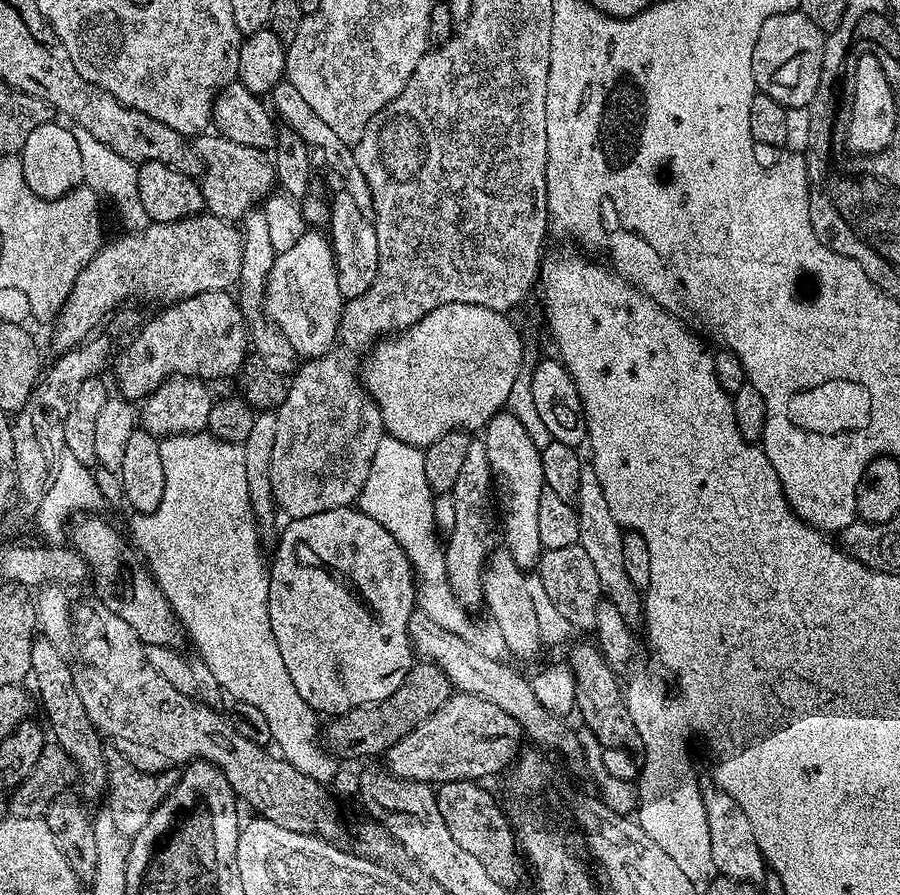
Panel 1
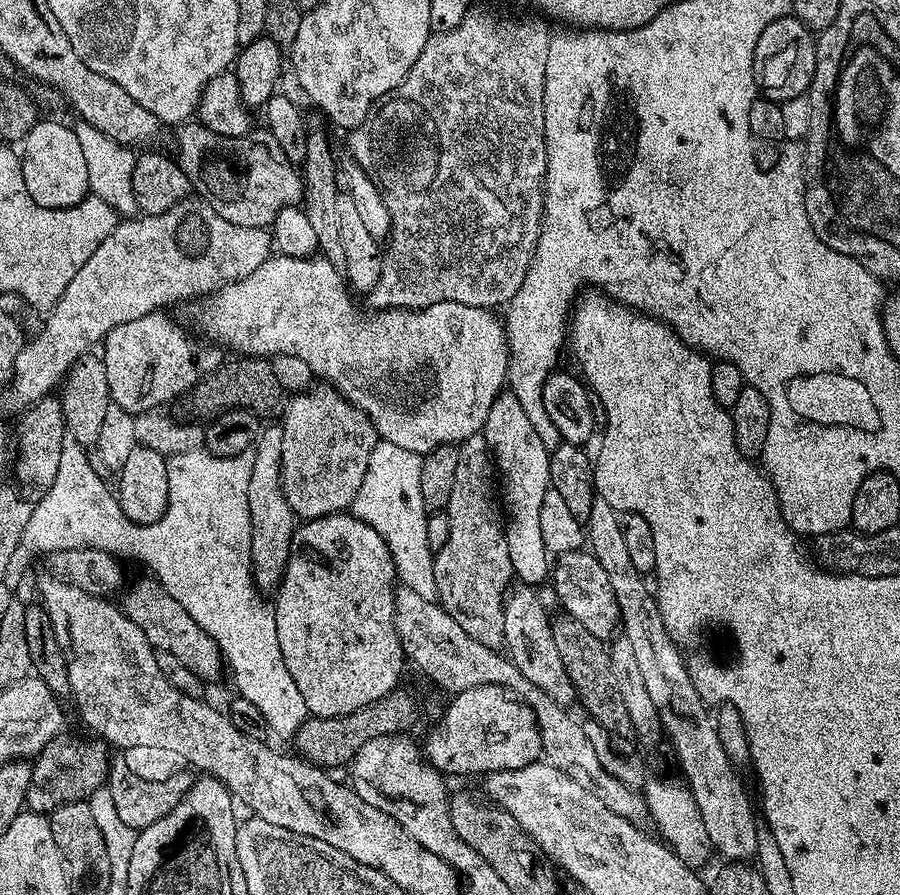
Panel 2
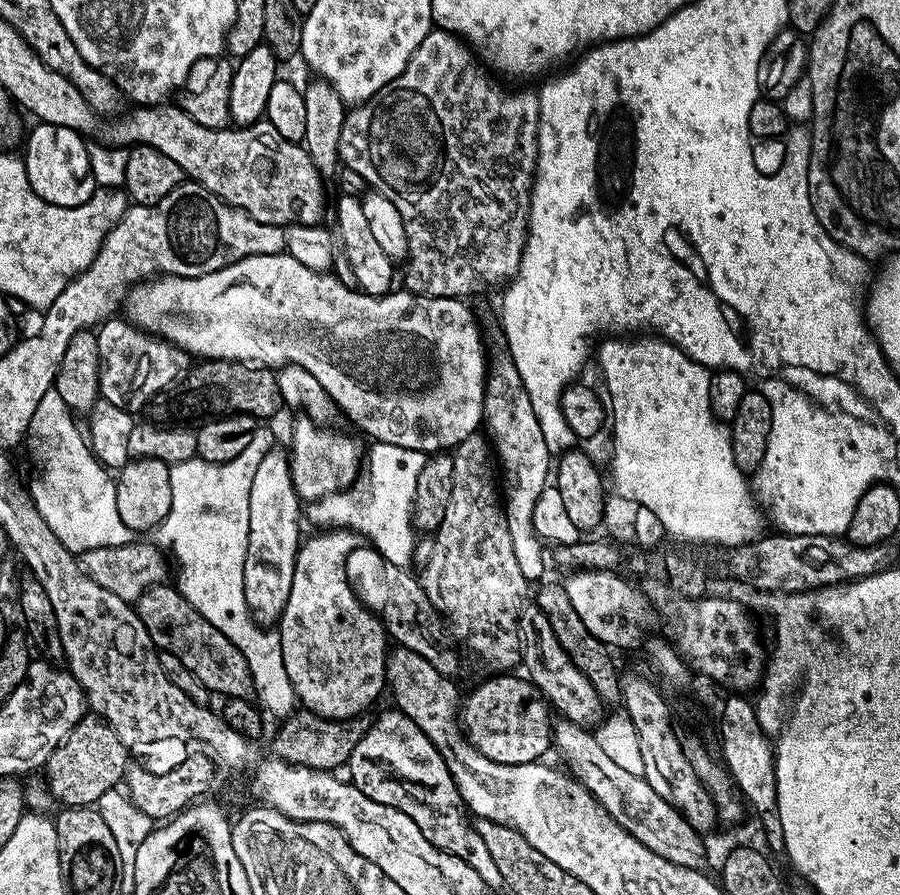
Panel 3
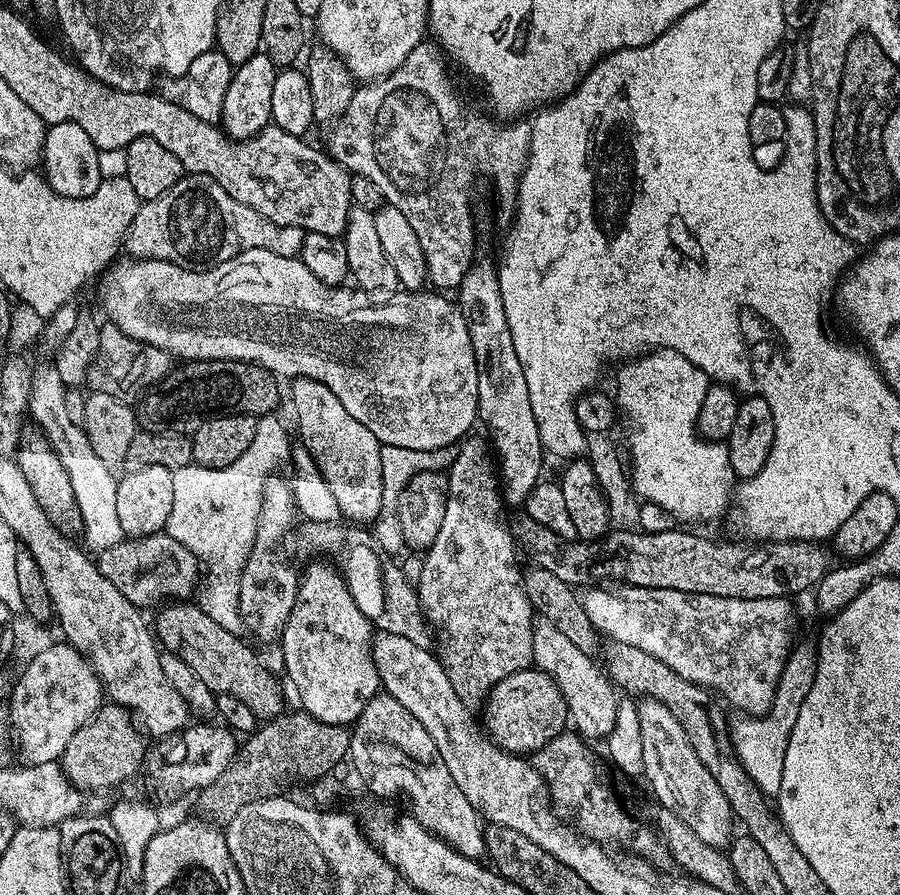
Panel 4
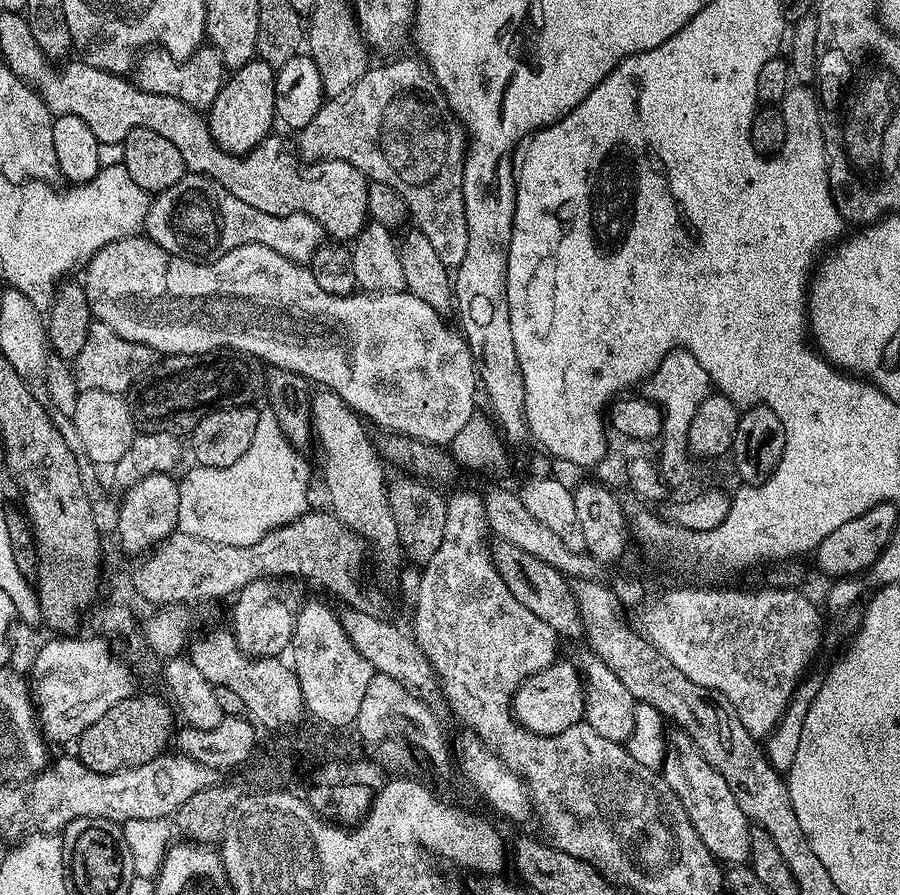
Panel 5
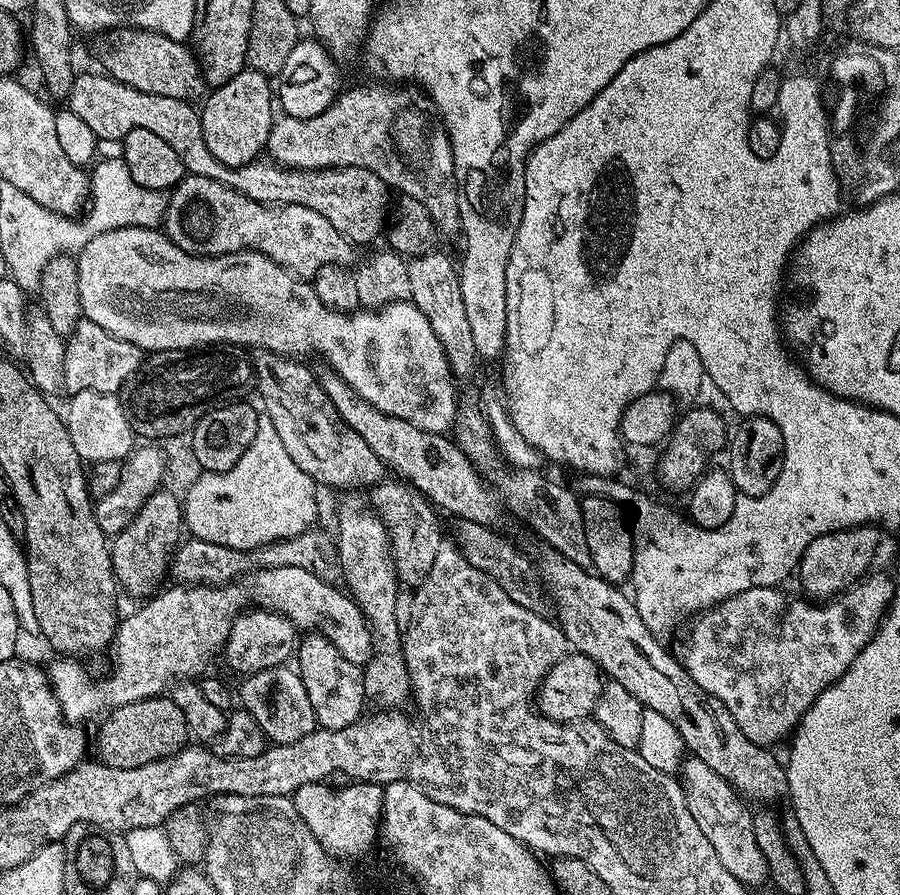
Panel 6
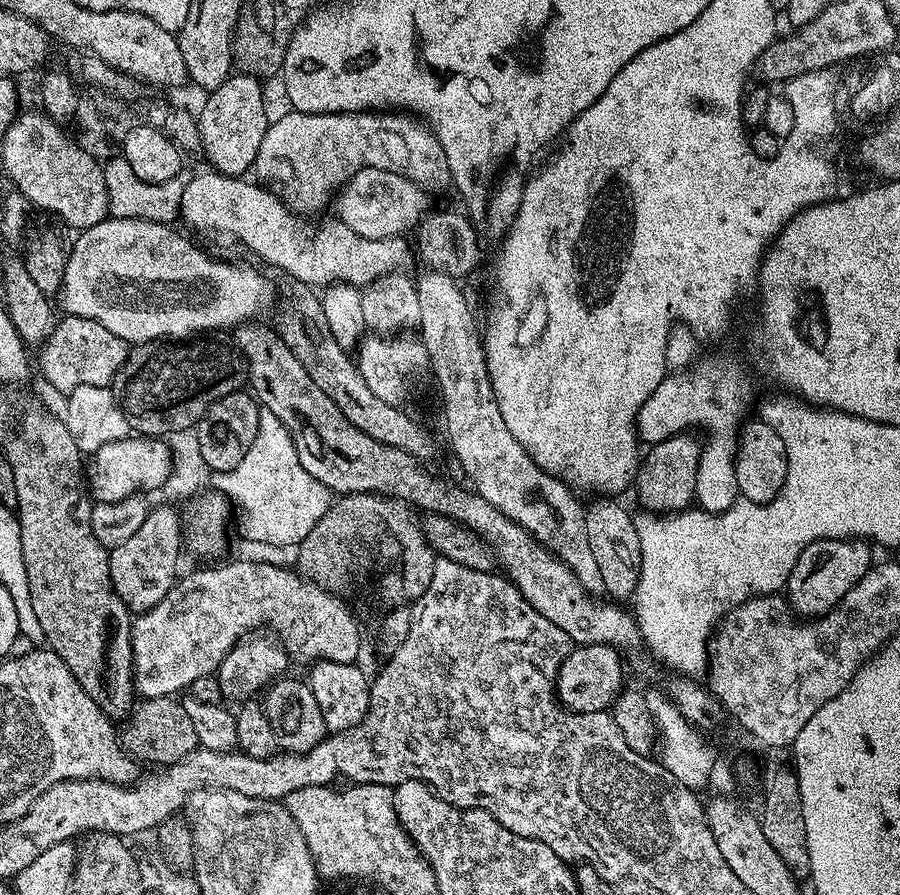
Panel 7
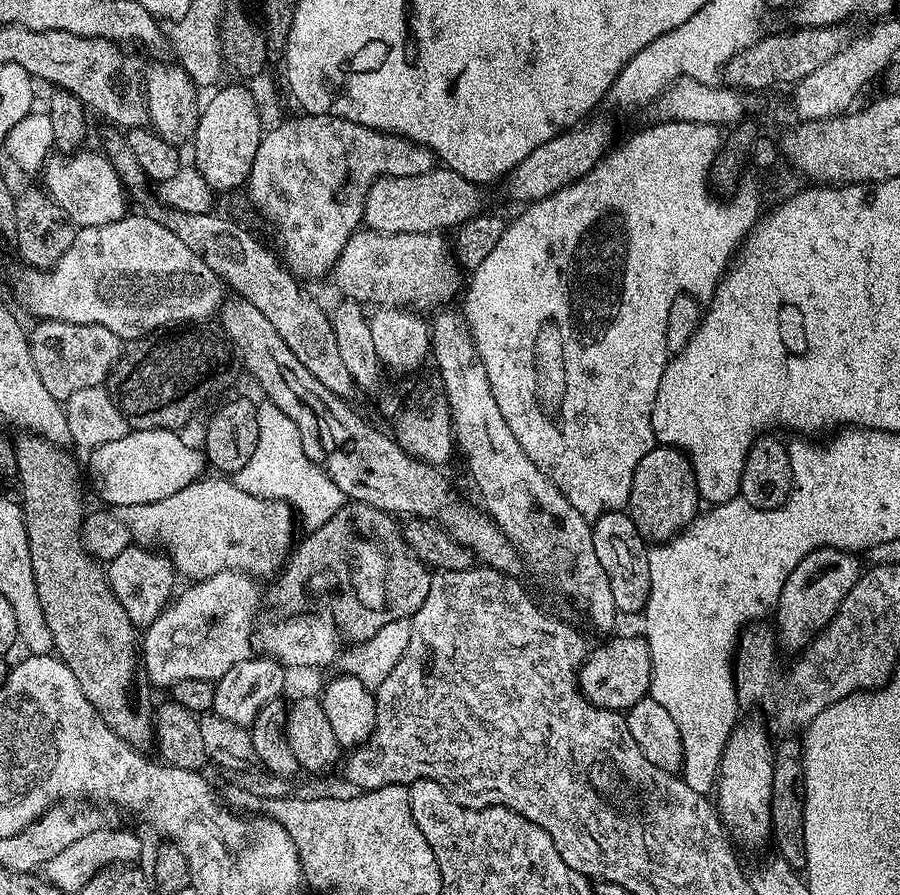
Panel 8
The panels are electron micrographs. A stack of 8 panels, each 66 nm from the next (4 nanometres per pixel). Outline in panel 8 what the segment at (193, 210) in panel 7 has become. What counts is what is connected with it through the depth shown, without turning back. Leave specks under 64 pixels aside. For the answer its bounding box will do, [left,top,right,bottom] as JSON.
[330,230,462,310]

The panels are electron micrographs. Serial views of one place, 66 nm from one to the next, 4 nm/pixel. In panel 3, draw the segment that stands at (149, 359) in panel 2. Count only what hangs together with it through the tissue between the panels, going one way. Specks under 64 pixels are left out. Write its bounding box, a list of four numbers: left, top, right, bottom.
[95,318,190,414]

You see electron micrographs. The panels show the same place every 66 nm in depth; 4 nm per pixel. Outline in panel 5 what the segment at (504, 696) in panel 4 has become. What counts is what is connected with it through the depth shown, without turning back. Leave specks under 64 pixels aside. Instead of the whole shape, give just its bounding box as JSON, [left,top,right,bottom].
[512,662,584,736]

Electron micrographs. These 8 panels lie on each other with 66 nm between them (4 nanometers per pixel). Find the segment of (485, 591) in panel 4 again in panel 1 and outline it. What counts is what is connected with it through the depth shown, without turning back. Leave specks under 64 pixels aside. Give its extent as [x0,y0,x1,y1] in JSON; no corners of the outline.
[444,439,498,609]

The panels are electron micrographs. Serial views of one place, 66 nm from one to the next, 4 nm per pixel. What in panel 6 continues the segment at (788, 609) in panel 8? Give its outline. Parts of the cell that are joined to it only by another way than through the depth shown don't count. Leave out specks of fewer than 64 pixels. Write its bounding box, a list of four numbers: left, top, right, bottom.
[798,524,880,602]

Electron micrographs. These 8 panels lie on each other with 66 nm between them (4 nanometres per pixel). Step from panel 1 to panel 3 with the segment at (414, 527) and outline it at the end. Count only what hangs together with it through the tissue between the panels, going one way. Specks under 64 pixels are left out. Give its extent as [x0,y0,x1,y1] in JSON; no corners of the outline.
[306,442,428,569]

